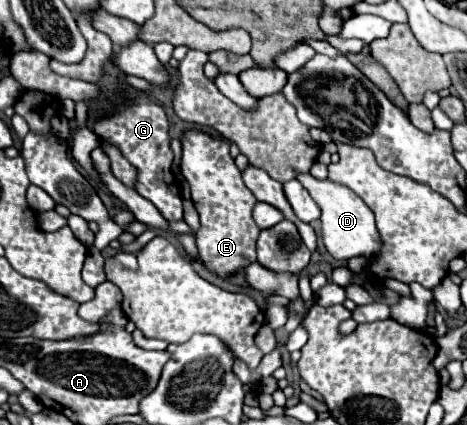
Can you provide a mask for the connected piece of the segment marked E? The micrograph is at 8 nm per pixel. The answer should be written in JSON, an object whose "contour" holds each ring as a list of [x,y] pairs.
{"contour":[[[192,130],[182,136],[182,148],[180,172],[190,184],[192,202],[200,216],[200,228],[196,232],[200,260],[206,270],[220,278],[234,276],[238,270],[256,262],[256,240],[260,230],[252,220],[252,208],[256,204],[254,194],[246,188],[226,140],[216,140],[204,132]]]}

